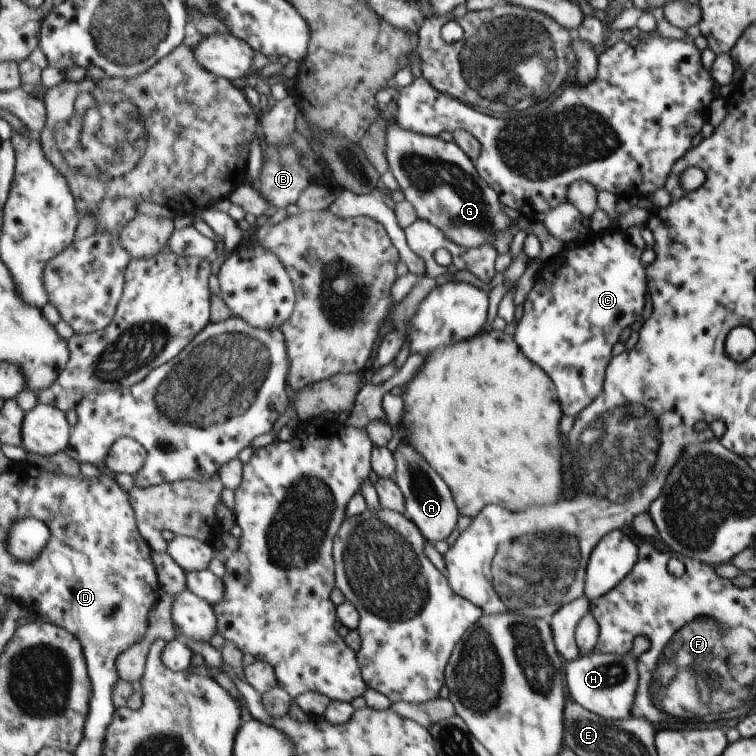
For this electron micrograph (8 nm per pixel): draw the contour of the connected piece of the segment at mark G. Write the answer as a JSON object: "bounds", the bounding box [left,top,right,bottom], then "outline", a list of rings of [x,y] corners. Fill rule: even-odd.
{"bounds":[386,120,517,248],"outline":[[[394,120],[386,128],[386,153],[388,170],[391,171],[404,200],[413,205],[416,218],[441,230],[446,238],[452,243],[465,248],[473,248],[483,245],[493,245],[497,232],[509,230],[513,235],[517,229],[516,221],[503,213],[503,204],[499,195],[490,187],[484,179],[477,174],[475,164],[454,143],[444,142],[438,137],[415,134],[413,131],[406,131]]]}

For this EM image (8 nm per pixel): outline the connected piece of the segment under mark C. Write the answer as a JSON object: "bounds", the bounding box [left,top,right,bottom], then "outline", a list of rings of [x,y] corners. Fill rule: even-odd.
{"bounds":[513,229,645,417],"outline":[[[612,229],[597,234],[597,238],[585,246],[573,250],[561,249],[544,260],[534,279],[533,288],[526,294],[522,315],[516,324],[513,338],[520,350],[552,379],[563,414],[575,417],[581,409],[591,404],[601,392],[603,370],[607,370],[611,348],[619,338],[619,332],[637,320],[645,300],[645,273],[639,258],[642,252],[623,238],[623,232]]]}

